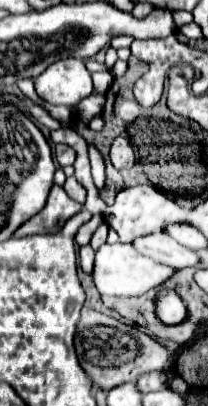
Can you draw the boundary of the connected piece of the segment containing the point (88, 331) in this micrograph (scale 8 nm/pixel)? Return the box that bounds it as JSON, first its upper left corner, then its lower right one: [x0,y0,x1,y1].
[74,308,176,390]

